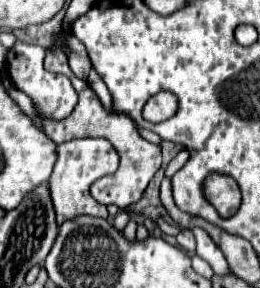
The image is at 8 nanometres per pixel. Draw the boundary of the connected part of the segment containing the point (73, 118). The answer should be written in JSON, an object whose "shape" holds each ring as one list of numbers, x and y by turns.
{"shape":[[47,48,45,68,47,68,49,72,65,74,65,76,71,80,73,88,77,90,77,94,79,94,79,102,77,102,75,110,73,110,67,118,55,122,53,126,45,126,47,136,49,136,53,142,69,142,69,140,75,140,75,138,105,138,105,140,109,140,109,142,113,144,113,148,117,150,117,154,121,156,121,164,119,164,119,168,117,168,115,174,103,176,103,178,99,178,99,180,95,180,95,182,91,184,91,196,93,196,97,202,105,204,105,206,107,206,107,204,117,204,121,210,137,204,137,202,141,200,141,196,143,196,149,180,155,176,155,172,157,172,159,166,161,166,161,148,159,148,157,144,149,144,147,140,143,140,143,138,139,136,137,128,133,126,133,122,129,120,129,116,109,114,109,112,103,108,103,104,99,102,97,94,91,90,91,86,89,86,87,82,79,80,79,78,71,72,71,68,69,68,69,64,67,64,67,56,65,56,61,50,57,50,57,48]]}

